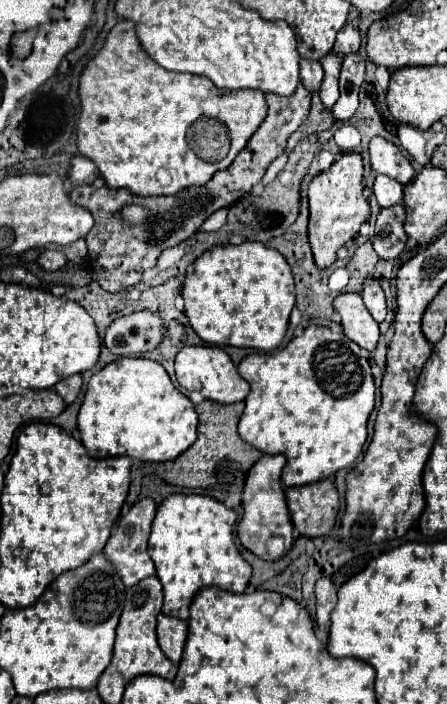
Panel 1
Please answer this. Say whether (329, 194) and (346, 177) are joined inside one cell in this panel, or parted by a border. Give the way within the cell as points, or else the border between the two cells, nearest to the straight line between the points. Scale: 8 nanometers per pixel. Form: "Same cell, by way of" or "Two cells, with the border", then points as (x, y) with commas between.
Same cell, by way of (331, 194)

